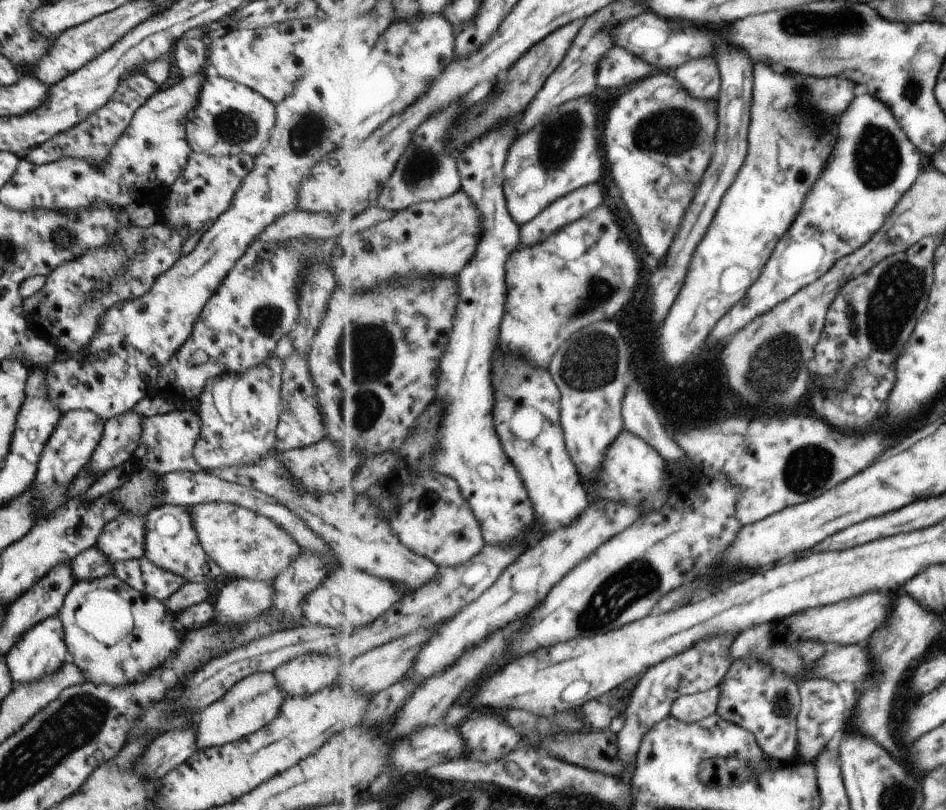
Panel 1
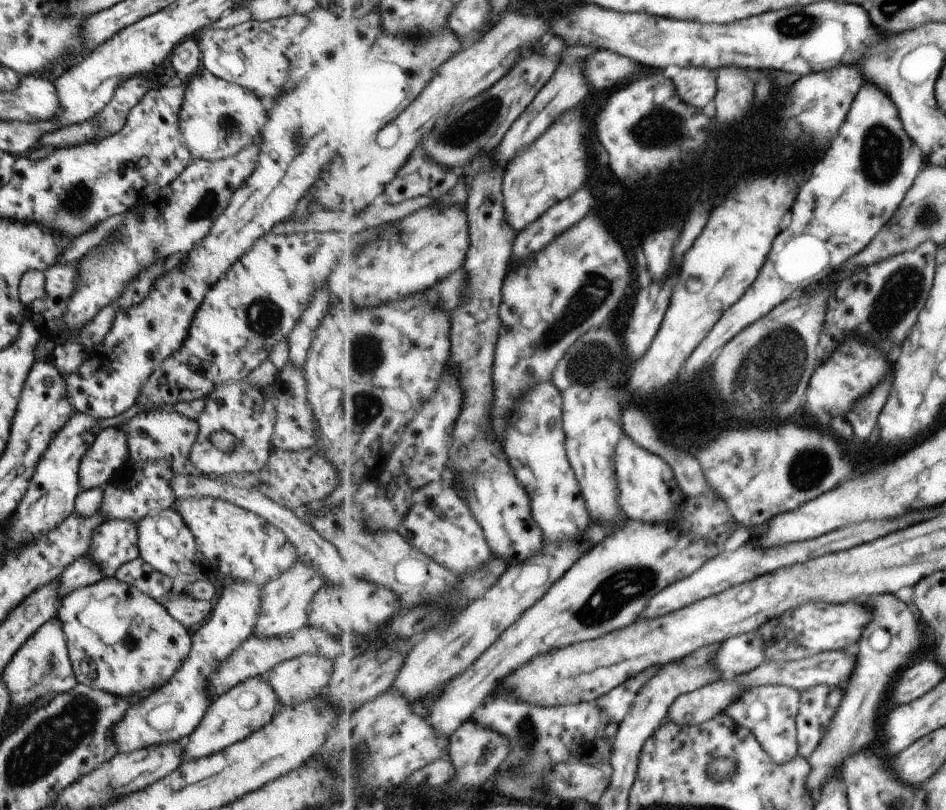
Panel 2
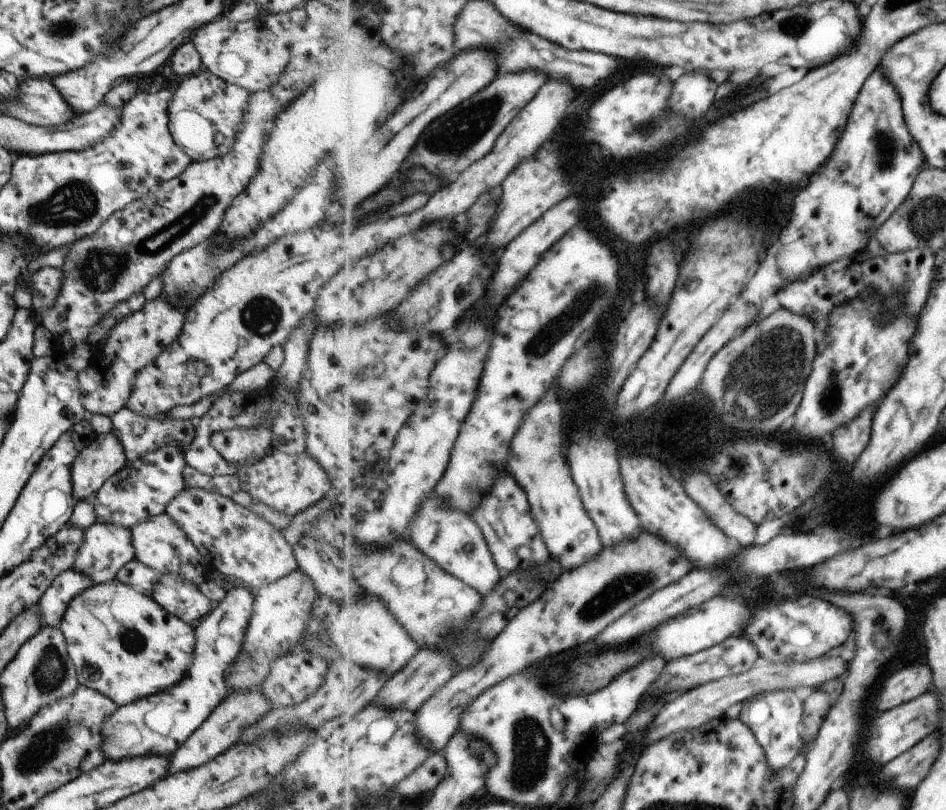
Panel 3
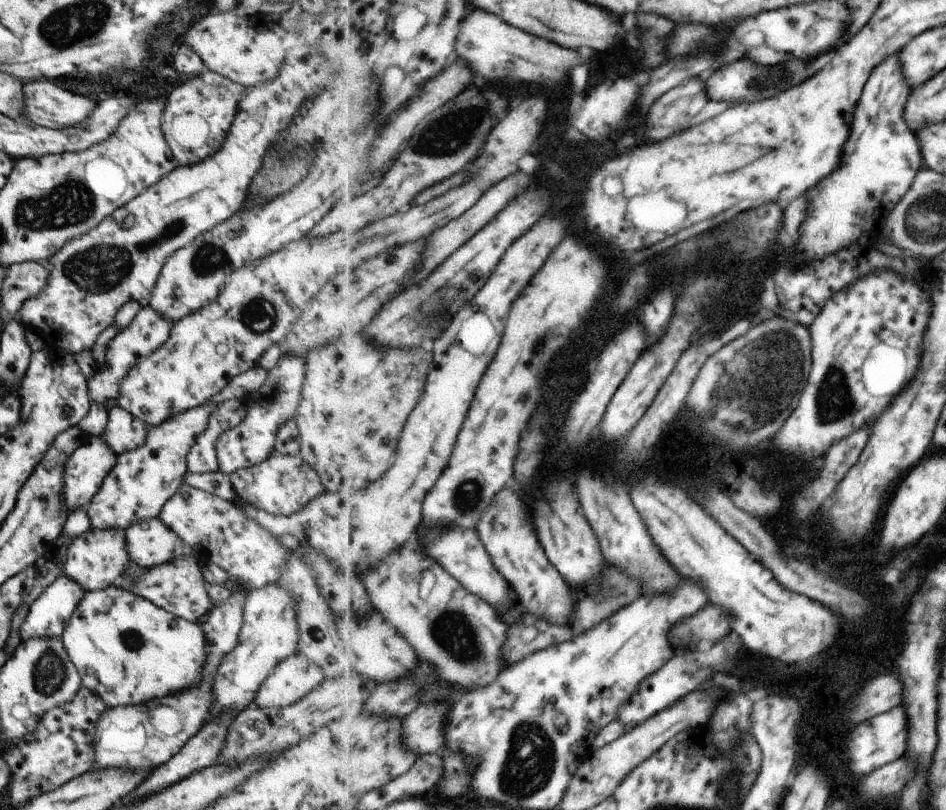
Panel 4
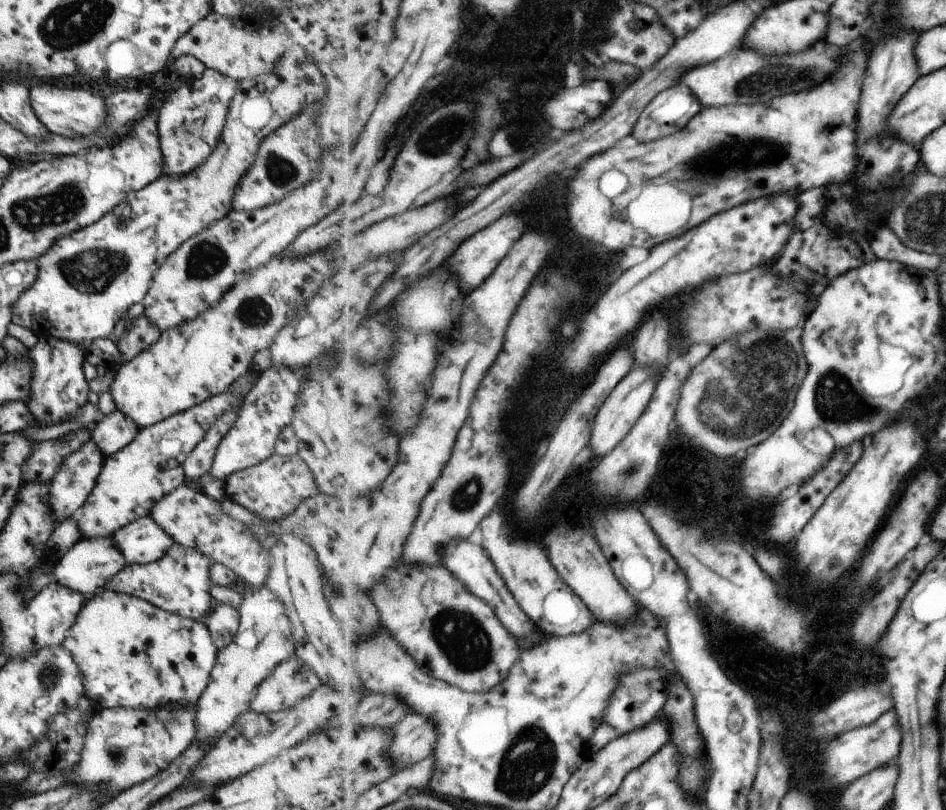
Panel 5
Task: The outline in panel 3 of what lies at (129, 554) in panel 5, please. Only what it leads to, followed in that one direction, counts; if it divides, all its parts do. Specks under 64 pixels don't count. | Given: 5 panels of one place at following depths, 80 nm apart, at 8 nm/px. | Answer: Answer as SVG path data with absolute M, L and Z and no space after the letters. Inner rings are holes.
M163 512L147 521L136 523L129 530L135 559L151 570L158 570L163 575L172 574L182 577L193 584L205 580L209 571L208 564L197 552L196 546L180 530L179 525L169 518L167 513Z

